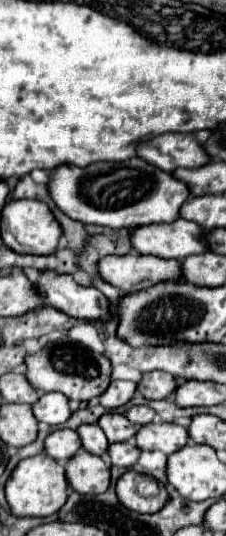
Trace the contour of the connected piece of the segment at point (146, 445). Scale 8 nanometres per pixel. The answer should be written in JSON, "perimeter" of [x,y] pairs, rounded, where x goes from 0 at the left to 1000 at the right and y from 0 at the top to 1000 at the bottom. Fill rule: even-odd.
{"perimeter":[[[655,789],[602,808],[602,834],[628,841],[717,841],[735,849],[779,845],[832,826],[832,800],[761,789]]]}

